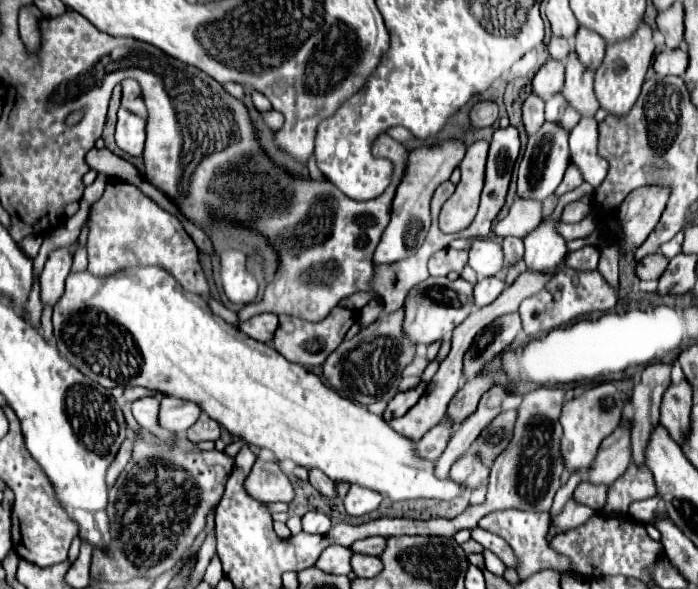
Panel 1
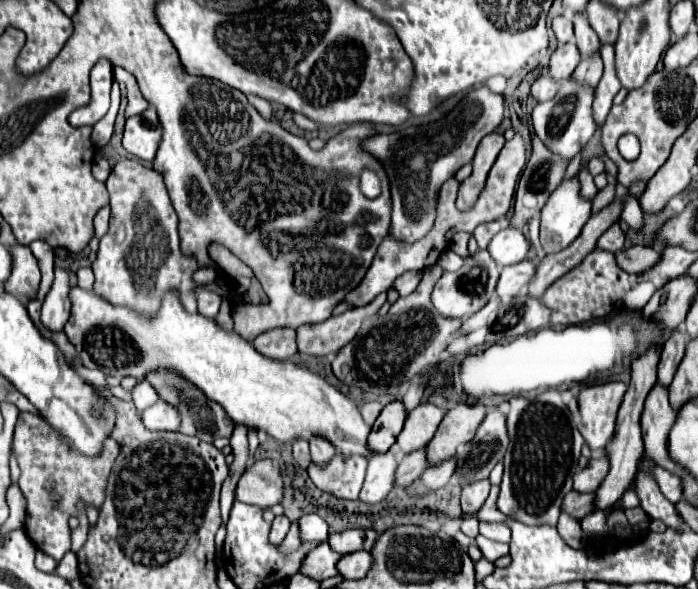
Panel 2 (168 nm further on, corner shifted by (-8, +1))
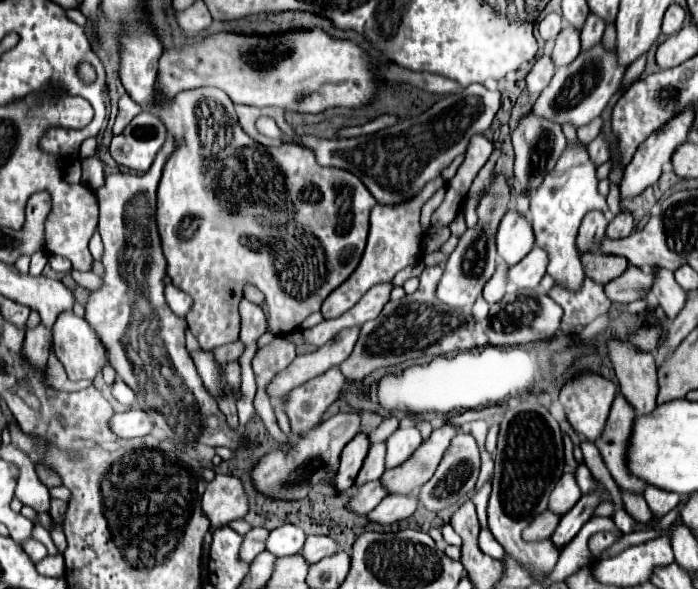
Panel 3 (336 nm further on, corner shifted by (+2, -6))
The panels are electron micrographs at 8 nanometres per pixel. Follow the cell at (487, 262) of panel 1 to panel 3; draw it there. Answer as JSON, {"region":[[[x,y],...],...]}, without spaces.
{"region":[[[510,209],[498,227],[496,233],[496,249],[498,259],[502,259],[506,265],[516,265],[530,249],[534,247],[534,235],[530,229],[530,221],[522,215],[518,215],[516,209]]]}

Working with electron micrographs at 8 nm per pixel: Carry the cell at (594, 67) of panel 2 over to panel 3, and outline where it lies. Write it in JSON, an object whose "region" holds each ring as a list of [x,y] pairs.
{"region":[[[590,13],[588,19],[586,19],[586,27],[584,27],[582,33],[580,33],[580,39],[582,39],[582,49],[580,49],[580,53],[586,53],[586,51],[590,51],[592,47],[596,47],[596,45],[600,43],[600,39],[602,39],[602,33],[604,33],[602,21],[598,21],[598,17],[594,17],[594,15]]]}

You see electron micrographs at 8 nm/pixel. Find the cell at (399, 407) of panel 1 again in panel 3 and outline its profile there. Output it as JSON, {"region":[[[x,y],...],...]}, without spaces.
{"region":[[[360,431],[360,433],[346,445],[346,449],[342,451],[340,469],[338,469],[338,475],[336,475],[336,481],[334,481],[338,491],[348,491],[348,489],[354,485],[354,477],[358,475],[360,467],[364,465],[366,457],[368,457],[368,451],[370,451],[368,433]]]}

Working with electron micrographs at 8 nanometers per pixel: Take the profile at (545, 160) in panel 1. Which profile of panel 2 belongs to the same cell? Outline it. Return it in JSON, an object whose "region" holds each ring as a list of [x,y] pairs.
{"region":[[[568,76],[564,82],[558,82],[556,96],[552,100],[538,102],[532,112],[534,132],[552,152],[560,154],[564,160],[572,160],[596,130],[596,122],[592,122],[594,92],[594,88],[588,90],[584,82],[572,82],[572,76]]]}

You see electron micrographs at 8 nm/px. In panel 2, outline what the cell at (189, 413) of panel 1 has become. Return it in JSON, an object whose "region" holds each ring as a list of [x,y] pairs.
{"region":[[[158,400],[154,406],[140,414],[140,420],[148,430],[178,430],[180,428],[180,414],[174,406]]]}

